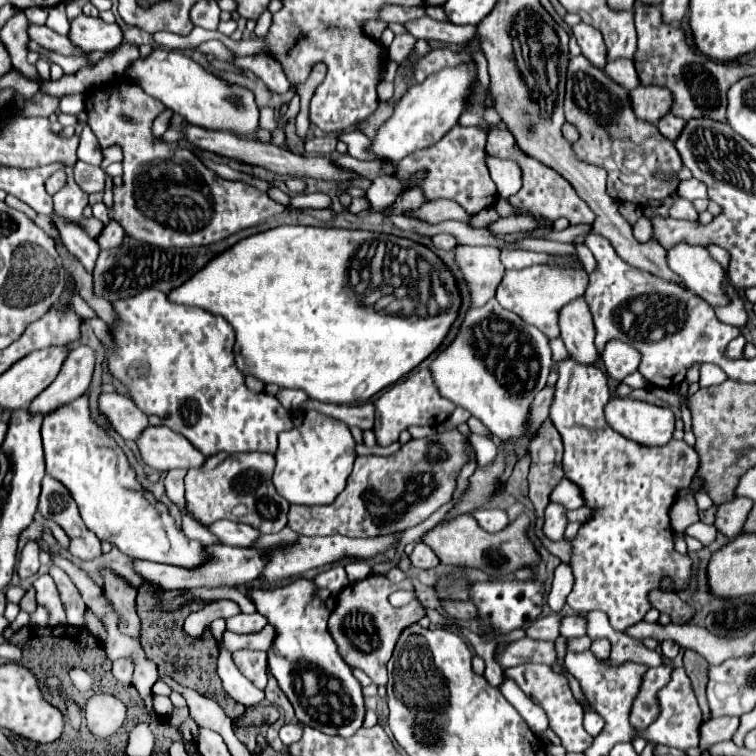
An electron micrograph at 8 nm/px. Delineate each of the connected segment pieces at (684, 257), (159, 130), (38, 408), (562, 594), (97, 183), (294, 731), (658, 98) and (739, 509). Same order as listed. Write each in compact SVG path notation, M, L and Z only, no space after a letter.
M678 243L668 251L668 265L684 279L690 291L708 301L712 307L730 303L730 297L724 291L726 271L704 247Z
M164 111L154 123L152 123L152 135L154 137L160 137L160 135L164 135L164 131L166 131L166 121L172 117L172 111Z
M76 347L66 357L56 379L30 403L32 415L48 415L58 407L84 395L94 369L94 353L90 347Z
M560 563L554 571L554 583L547 599L547 604L553 612L560 612L562 601L566 601L566 595L572 591L572 585L574 585L574 575L570 563Z
M79 160L75 164L74 180L84 192L92 194L104 190L106 174L100 167Z
M296 723L296 725L284 725L284 727L280 729L280 739L282 739L286 745L298 741L300 737L302 737L302 727L300 727L300 723Z
M642 85L632 89L630 99L634 103L636 115L640 119L648 119L650 123L658 123L658 119L668 115L674 103L670 89L662 85Z
M734 497L732 501L726 501L716 511L716 529L722 531L726 537L736 537L742 529L742 523L746 521L746 515L750 513L754 501L748 497Z

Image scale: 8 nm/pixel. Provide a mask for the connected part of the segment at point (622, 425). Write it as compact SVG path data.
M612 397L604 407L606 421L614 431L642 445L664 445L674 433L674 413L630 397Z

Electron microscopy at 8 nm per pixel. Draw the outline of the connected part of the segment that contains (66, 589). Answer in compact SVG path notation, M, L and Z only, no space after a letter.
M50 567L50 575L52 575L52 579L54 579L56 587L58 587L58 593L60 593L68 623L76 625L76 627L82 627L84 625L82 615L84 615L86 605L84 605L84 601L80 597L80 591L76 589L72 579L60 567Z

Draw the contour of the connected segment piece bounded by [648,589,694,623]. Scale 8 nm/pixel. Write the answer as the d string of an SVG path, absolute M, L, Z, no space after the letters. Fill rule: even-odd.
M652 589L648 593L648 601L652 607L656 607L662 613L668 613L674 623L686 623L692 617L692 607L686 605L676 593L662 593L658 589Z

